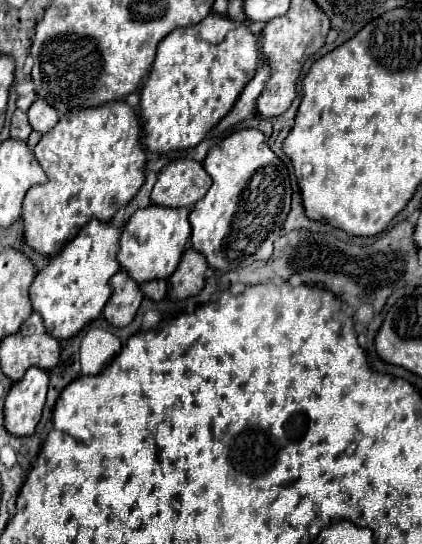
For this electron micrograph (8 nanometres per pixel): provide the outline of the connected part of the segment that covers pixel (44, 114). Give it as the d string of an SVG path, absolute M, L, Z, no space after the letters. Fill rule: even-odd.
M37 98L37 100L31 104L31 108L27 110L27 116L29 116L31 128L33 128L35 132L39 132L39 134L49 132L49 130L57 124L57 118L59 118L57 110L51 110L51 106L47 106L41 98Z

